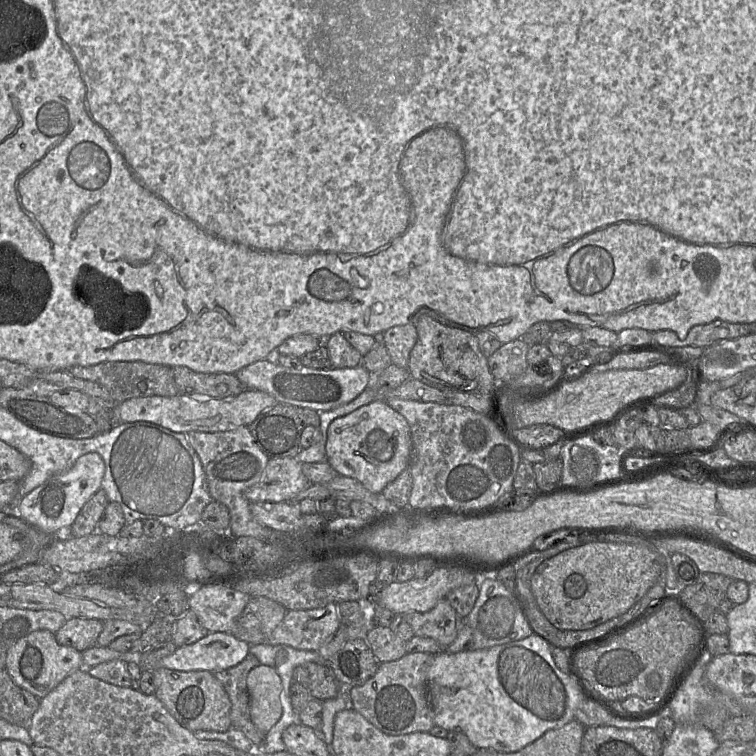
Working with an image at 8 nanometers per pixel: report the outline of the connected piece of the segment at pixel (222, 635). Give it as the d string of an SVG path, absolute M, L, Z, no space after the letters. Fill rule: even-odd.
M209 632L191 645L176 651L158 662L158 667L178 671L220 672L239 664L249 654L250 644L230 632Z

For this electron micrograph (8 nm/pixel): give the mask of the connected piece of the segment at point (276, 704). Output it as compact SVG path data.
M259 664L247 676L250 719L264 735L282 716L282 681L276 670Z

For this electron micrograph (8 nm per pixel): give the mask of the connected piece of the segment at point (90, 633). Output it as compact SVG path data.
M72 618L55 633L58 644L83 652L97 644L104 622L98 619Z

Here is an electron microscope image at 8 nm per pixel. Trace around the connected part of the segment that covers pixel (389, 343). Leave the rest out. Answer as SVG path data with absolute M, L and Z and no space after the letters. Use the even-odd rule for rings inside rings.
M414 324L394 326L385 331L385 347L391 357L392 364L408 369L410 352L418 339Z

